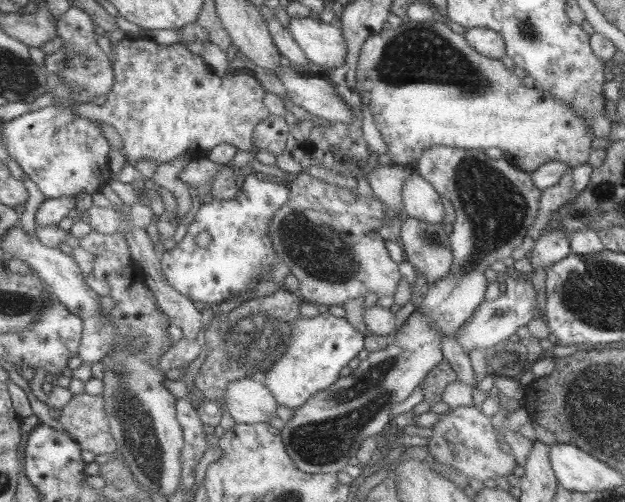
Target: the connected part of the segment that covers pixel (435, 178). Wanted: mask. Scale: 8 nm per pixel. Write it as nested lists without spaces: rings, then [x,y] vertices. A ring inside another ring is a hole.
[[[433,146],[419,153],[418,160],[411,168],[433,187],[437,195],[441,195],[453,205],[455,221],[452,223],[452,232],[448,234],[452,250],[449,272],[427,286],[425,297],[419,302],[420,308],[415,308],[402,326],[395,329],[389,336],[389,343],[384,350],[370,352],[365,360],[359,361],[358,367],[350,370],[349,377],[339,377],[331,386],[315,392],[303,405],[296,408],[293,417],[285,422],[280,431],[284,446],[289,458],[306,473],[323,474],[344,470],[348,458],[356,456],[364,438],[379,435],[391,419],[388,415],[390,406],[405,400],[429,369],[444,358],[441,354],[440,338],[443,335],[455,335],[461,324],[473,314],[473,309],[483,300],[487,287],[484,272],[509,259],[512,250],[520,246],[521,240],[527,236],[537,217],[542,191],[533,186],[530,174],[519,171],[504,159],[489,158],[480,149]]]

